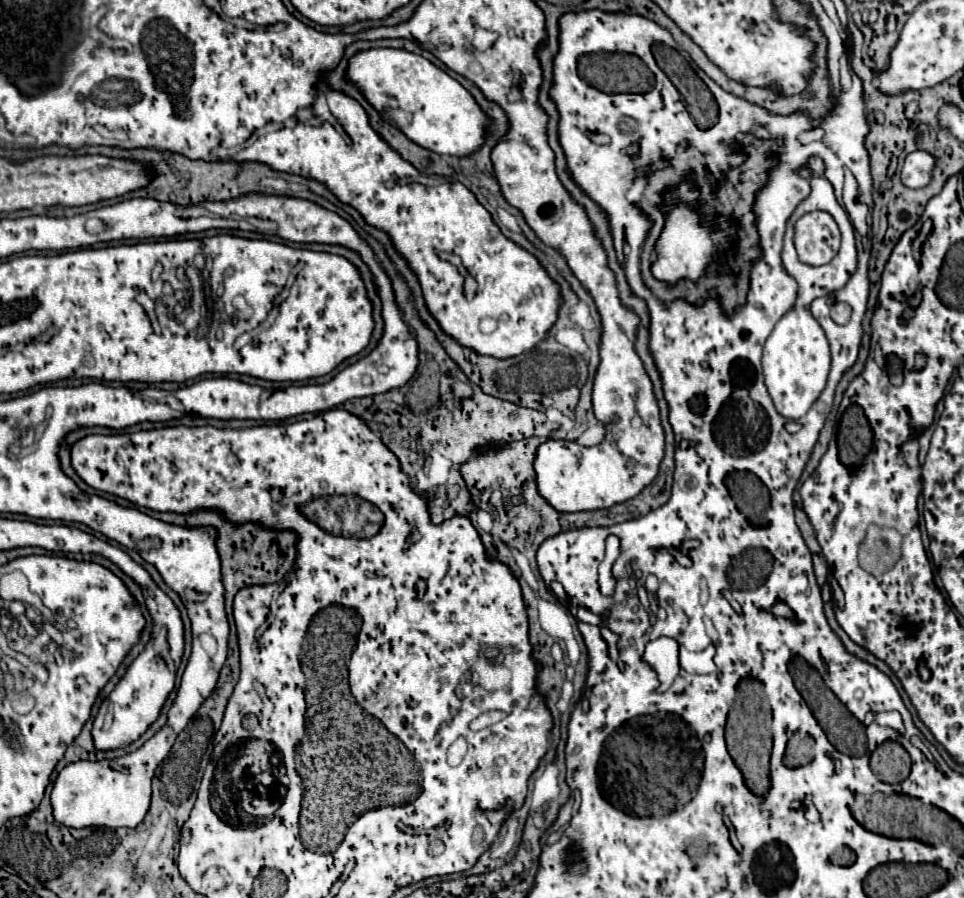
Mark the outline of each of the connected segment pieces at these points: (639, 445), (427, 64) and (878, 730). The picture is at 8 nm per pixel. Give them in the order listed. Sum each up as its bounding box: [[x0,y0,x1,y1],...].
[[533,311,665,513],[345,49,489,157],[867,725,899,749]]

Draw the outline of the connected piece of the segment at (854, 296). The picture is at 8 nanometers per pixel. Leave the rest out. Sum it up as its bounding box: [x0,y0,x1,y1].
[835,271,869,309]

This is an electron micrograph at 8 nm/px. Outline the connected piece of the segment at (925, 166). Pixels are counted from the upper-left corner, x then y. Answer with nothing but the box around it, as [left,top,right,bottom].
[901,153,937,189]

